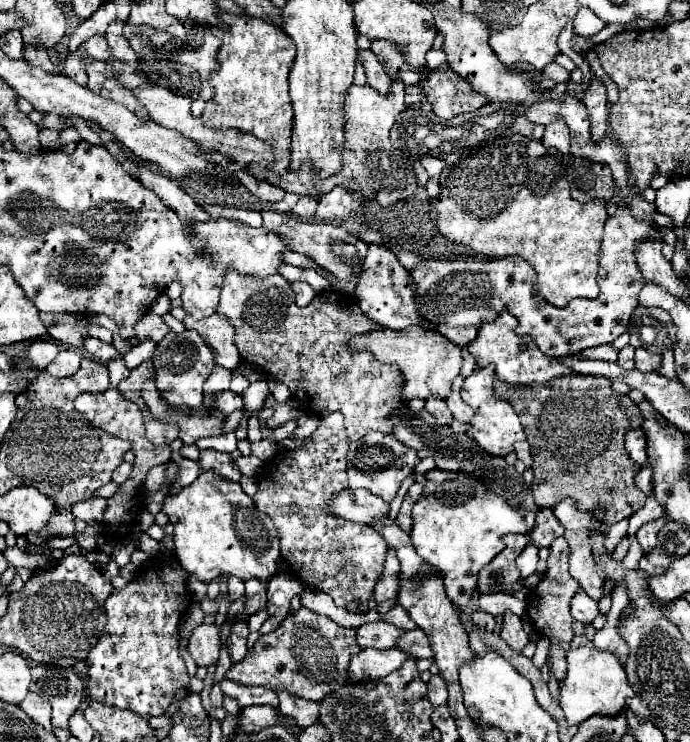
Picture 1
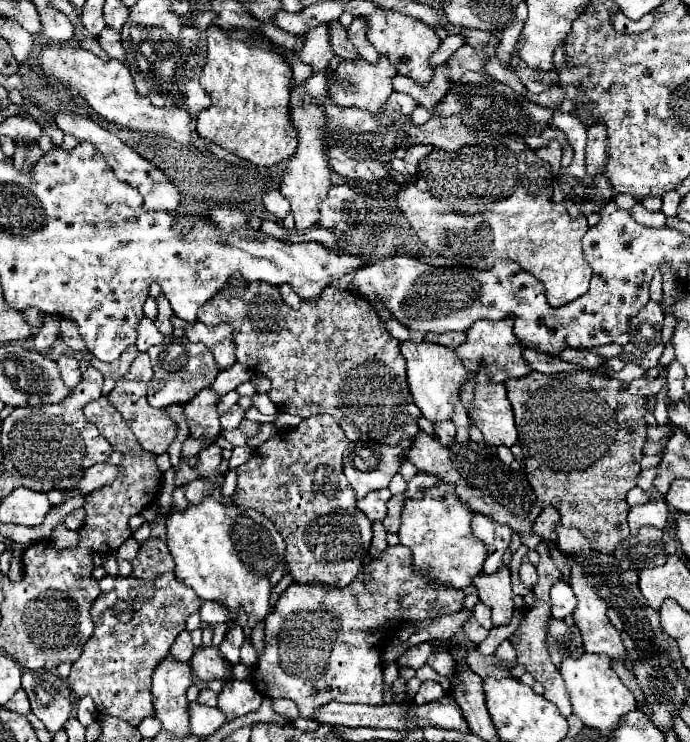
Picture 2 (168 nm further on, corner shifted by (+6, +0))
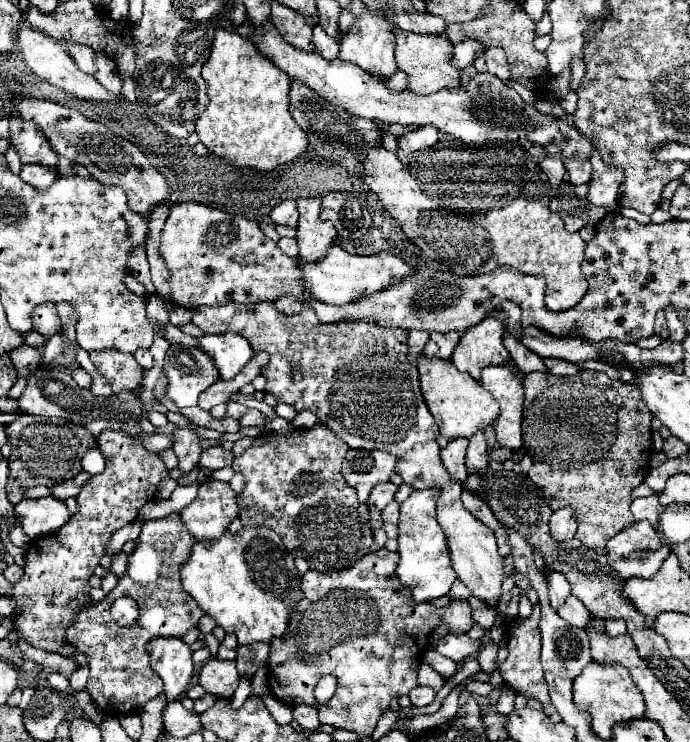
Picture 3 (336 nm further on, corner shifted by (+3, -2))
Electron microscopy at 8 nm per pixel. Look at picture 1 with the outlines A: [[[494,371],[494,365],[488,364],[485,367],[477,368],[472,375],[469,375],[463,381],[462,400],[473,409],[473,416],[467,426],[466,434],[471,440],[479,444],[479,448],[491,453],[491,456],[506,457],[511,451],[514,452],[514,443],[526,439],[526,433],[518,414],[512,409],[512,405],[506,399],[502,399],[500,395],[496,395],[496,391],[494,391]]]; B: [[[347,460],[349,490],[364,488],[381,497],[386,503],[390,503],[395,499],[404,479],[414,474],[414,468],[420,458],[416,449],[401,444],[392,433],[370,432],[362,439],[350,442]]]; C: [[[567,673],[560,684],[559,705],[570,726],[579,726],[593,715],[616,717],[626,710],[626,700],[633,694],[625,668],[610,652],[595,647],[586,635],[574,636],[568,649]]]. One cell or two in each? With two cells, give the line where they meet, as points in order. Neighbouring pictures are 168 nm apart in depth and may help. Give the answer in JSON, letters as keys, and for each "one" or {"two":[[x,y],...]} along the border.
{"A":"one","B":"one","C":"one"}

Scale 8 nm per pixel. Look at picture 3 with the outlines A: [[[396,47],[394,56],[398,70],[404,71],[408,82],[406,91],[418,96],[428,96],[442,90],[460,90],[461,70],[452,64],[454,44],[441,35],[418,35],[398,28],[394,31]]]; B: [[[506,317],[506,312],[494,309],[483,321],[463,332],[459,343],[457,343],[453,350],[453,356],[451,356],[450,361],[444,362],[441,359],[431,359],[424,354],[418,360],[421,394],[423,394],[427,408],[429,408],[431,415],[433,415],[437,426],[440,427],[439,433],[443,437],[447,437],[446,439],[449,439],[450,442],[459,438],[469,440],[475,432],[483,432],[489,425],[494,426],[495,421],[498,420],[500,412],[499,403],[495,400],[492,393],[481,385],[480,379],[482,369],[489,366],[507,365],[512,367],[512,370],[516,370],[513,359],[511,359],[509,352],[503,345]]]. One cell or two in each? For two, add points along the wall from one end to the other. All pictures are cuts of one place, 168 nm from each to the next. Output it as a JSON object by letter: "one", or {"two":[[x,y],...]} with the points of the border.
{"A":"one","B":{"two":[[451,360],[459,370],[467,372],[479,381]]}}

